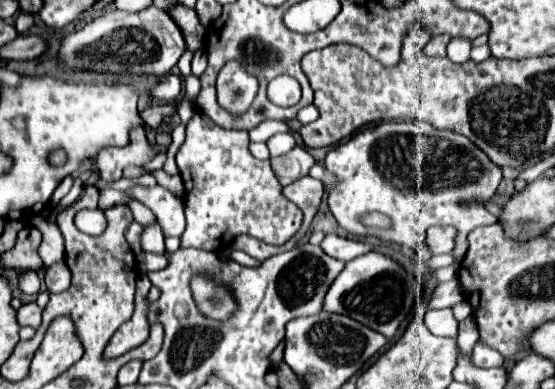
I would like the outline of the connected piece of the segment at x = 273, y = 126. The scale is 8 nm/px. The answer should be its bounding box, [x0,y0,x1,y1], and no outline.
[249,120,291,142]

